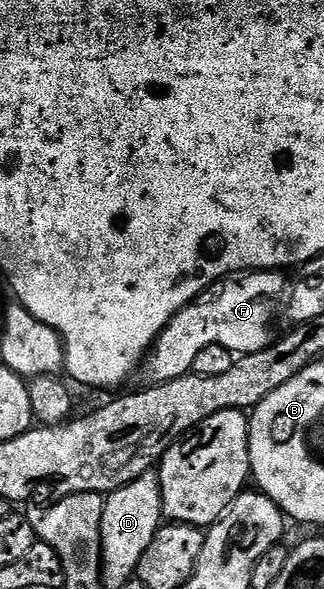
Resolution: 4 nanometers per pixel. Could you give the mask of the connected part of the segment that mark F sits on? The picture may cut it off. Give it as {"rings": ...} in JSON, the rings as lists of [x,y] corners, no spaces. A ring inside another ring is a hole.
{"rings":[[[250,271],[237,279],[227,280],[217,290],[219,293],[215,297],[207,296],[195,301],[193,305],[184,306],[154,342],[148,354],[144,369],[150,372],[149,380],[161,383],[185,377],[193,370],[196,355],[200,355],[204,347],[219,345],[231,349],[236,355],[268,348],[276,337],[273,301],[282,292],[283,296],[288,289],[288,281],[286,285],[282,277],[285,276],[278,271]]]}

